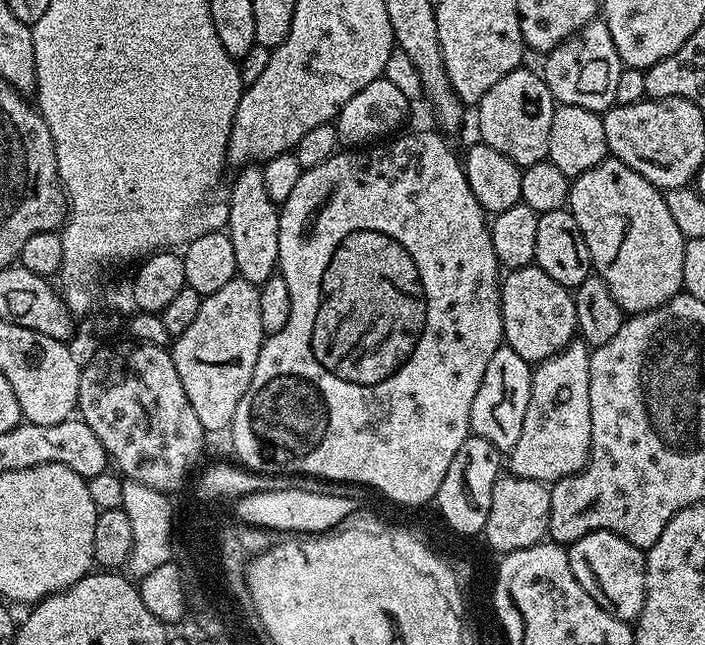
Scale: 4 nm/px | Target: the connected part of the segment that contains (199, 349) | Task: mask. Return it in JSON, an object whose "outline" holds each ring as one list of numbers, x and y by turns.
{"outline":[[239,278,226,282,222,290,214,290,214,294,201,299,194,322,171,341,174,370,178,370,182,390,186,390,186,398,194,406,205,433,231,429,234,410,238,410,238,402,242,402,242,394,250,386,260,347,266,339,258,314,259,301,257,285]]}

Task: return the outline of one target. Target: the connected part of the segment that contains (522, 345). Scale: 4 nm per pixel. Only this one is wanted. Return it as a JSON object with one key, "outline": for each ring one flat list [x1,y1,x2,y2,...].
{"outline":[[514,268,503,277,500,309,505,345,528,363,548,360,575,339,577,311,574,310,573,293,540,268]]}

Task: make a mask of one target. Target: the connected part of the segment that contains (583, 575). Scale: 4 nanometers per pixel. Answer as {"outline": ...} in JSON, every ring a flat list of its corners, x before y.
{"outline":[[598,530,578,538,568,548,570,570,578,578,578,586,602,606,614,618,635,622,640,617,646,594,646,574,644,573,645,553,635,548,626,538,613,532]]}

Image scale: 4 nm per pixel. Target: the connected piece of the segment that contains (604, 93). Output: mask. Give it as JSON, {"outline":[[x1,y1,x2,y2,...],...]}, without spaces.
{"outline":[[597,18,582,26,582,30,578,30,573,36,562,41,557,48,547,53,543,60,542,75,557,105,582,106,582,110,603,114,616,104,614,90,618,87,618,74,622,65,618,58,618,50,614,50,614,38,610,38,610,30,604,25,603,19]]}

